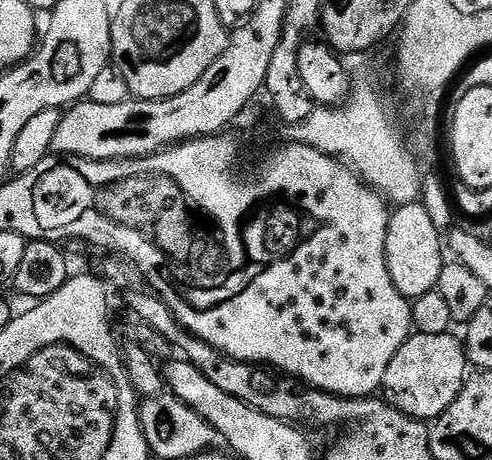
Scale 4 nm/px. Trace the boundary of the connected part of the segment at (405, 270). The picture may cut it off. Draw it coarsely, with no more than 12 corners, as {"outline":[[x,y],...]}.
{"outline":[[422,202],[395,207],[389,277],[408,301],[438,288],[445,243]]}

